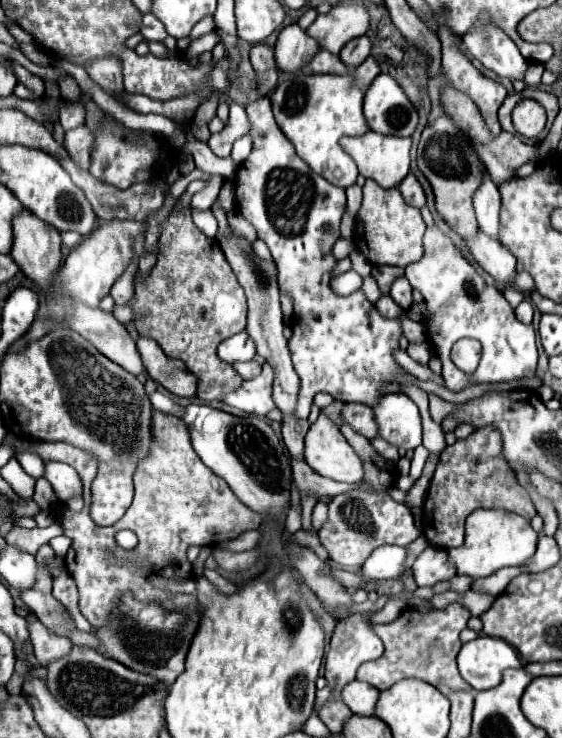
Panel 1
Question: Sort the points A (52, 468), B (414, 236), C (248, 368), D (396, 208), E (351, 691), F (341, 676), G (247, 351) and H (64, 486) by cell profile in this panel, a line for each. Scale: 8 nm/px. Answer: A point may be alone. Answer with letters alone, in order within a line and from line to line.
A H
B D
C
E
F
G

